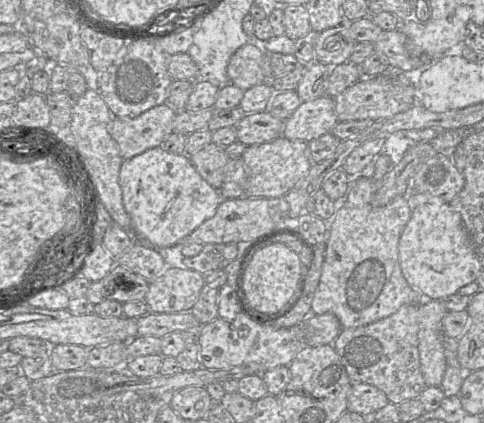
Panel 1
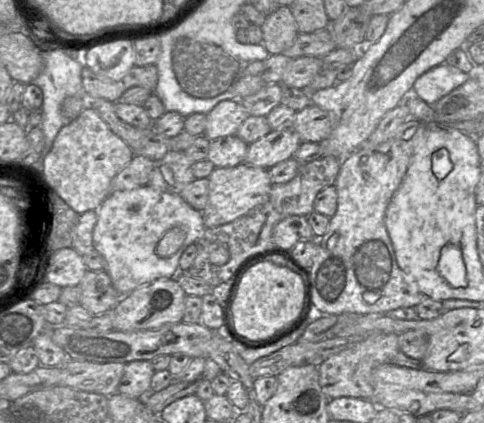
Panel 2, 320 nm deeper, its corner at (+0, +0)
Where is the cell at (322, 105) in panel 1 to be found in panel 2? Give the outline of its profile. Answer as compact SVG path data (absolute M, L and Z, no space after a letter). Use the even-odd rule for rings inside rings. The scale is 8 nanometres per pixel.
M293 128L271 130L248 145L244 162L251 166L270 169L292 158L301 142Z

